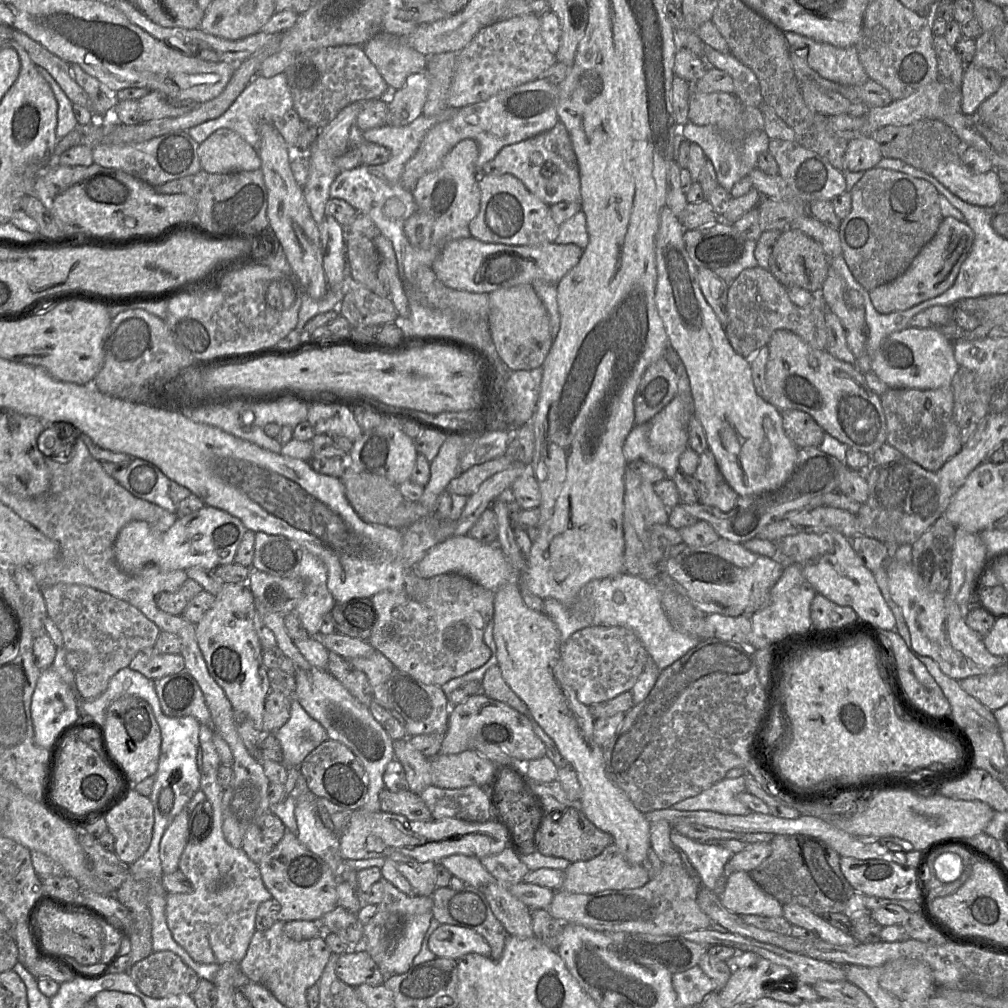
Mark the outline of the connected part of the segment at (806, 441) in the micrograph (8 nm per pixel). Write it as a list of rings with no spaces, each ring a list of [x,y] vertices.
[[[787,410],[781,415],[786,435],[798,448],[820,446],[825,432],[812,416],[800,410]]]

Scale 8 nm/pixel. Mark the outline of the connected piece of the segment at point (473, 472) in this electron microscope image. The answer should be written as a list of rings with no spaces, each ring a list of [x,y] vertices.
[[[505,455],[487,461],[483,464],[473,466],[452,479],[445,491],[450,494],[458,494],[470,497],[480,485],[494,474],[509,468],[514,462],[513,458]]]

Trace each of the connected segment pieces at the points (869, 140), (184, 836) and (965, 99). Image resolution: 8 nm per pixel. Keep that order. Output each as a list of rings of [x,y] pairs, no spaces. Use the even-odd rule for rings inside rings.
[[[856,137],[848,141],[843,166],[846,171],[865,172],[883,158],[878,143],[872,137]]]
[[[183,809],[164,831],[159,848],[163,874],[179,870],[179,860],[188,842],[189,816],[188,810]]]
[[[966,64],[961,85],[961,112],[976,115],[980,105],[1000,88],[1002,80],[992,69]]]

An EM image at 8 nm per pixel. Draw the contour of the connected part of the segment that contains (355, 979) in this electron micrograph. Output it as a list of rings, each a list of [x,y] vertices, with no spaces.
[[[347,951],[336,963],[337,977],[347,985],[356,988],[362,984],[371,986],[382,985],[386,980],[375,961],[367,951]]]

